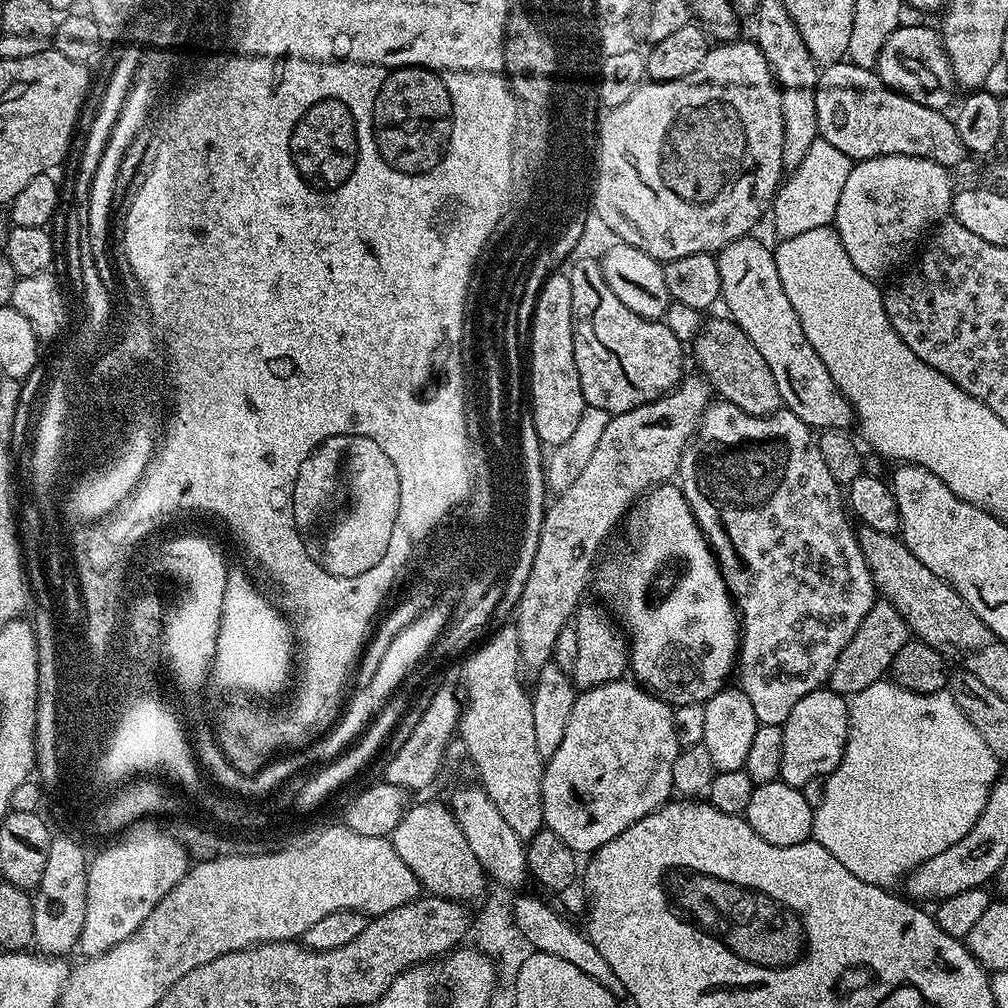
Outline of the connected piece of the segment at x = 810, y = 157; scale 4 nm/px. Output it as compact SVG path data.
M817 138L810 142L806 158L787 173L780 189L772 199L770 221L776 227L780 240L794 238L794 234L806 234L806 230L827 228L835 221L838 210L838 198L842 198L842 189L850 174L854 161L846 154L836 152L830 142Z

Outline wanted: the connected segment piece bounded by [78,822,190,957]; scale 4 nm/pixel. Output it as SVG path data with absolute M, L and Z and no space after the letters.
M141 822L133 825L123 838L101 847L96 857L88 860L86 874L86 916L82 922L82 930L78 941L79 951L84 951L85 957L101 956L106 950L118 946L126 938L130 938L143 926L146 918L174 890L174 886L188 872L190 857L188 851L172 836L171 831L163 832L155 828L155 823Z

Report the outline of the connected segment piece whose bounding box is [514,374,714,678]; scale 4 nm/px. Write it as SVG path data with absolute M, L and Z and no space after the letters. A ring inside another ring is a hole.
M685 375L665 396L634 410L615 413L582 474L545 510L544 521L538 524L540 533L530 552L526 586L522 586L522 598L514 613L520 663L529 677L535 678L540 668L553 659L559 632L570 624L585 599L584 587L590 584L597 563L596 551L608 531L645 493L679 473L682 454L714 400L712 385L703 375L695 375Z

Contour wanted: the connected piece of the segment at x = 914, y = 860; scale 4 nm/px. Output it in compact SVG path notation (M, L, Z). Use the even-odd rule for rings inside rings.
M880 680L851 697L844 760L823 781L824 797L812 813L812 836L850 874L862 878L862 882L891 889L920 863L966 838L968 829L984 813L992 785L998 779L996 765L997 758L959 709L951 691L922 694Z

